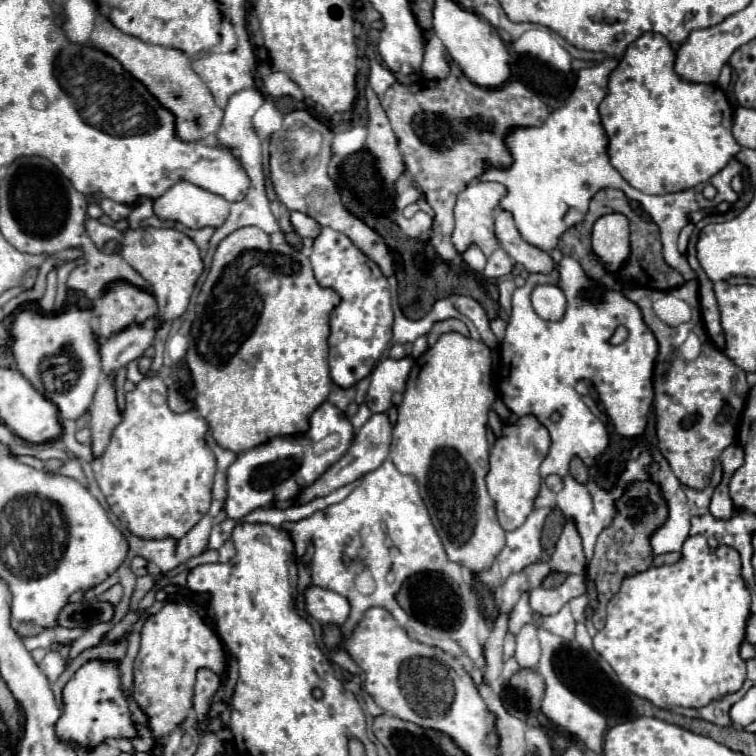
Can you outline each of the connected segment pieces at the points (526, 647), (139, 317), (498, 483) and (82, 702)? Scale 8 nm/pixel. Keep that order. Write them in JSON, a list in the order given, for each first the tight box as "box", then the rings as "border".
[{"box":[515,624,541,668],"border":[[[527,624],[521,628],[517,634],[517,650],[515,658],[521,668],[535,668],[539,658],[541,658],[541,648],[539,648],[539,638],[537,638],[537,626]]]},{"box":[93,280,157,338],"border":[[[117,280],[101,292],[93,302],[93,310],[99,316],[101,338],[109,338],[131,322],[145,322],[155,316],[157,302],[151,292],[141,290],[127,280]]]},{"box":[485,416,549,532],"border":[[[521,416],[515,422],[501,426],[501,434],[495,438],[489,450],[489,472],[485,476],[489,496],[495,502],[499,524],[505,532],[523,526],[527,516],[535,508],[535,498],[541,488],[539,466],[549,452],[549,432],[535,416]]]},{"box":[55,662,137,750],"border":[[[87,662],[77,670],[77,674],[63,688],[63,712],[61,712],[61,716],[55,724],[55,732],[57,732],[59,740],[65,740],[73,748],[85,748],[85,750],[97,748],[107,738],[127,738],[127,740],[131,740],[131,738],[137,736],[129,704],[127,704],[127,700],[123,696],[123,690],[121,690],[117,664],[113,664],[113,662]]]}]

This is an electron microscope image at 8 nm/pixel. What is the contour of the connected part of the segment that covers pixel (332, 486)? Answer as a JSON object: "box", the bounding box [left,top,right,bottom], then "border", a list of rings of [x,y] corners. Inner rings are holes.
{"box":[297,412,391,504],"border":[[[379,412],[379,414],[373,414],[365,424],[363,428],[355,434],[355,440],[349,448],[349,452],[339,460],[335,462],[319,480],[315,480],[311,486],[303,488],[299,494],[297,494],[297,504],[303,504],[303,502],[309,502],[317,496],[325,496],[349,482],[355,482],[359,480],[361,476],[365,476],[367,472],[373,472],[375,468],[379,468],[383,464],[383,460],[389,456],[389,446],[391,446],[391,420],[389,420],[389,414],[387,412]]]}

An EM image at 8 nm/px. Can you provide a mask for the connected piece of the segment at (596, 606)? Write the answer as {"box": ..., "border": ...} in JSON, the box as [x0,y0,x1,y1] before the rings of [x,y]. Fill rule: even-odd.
{"box":[587,480,669,630],"border":[[[653,480],[643,482],[639,494],[647,496],[651,500],[651,504],[655,504],[655,506],[649,506],[645,510],[645,518],[637,520],[639,512],[631,510],[631,508],[625,508],[625,504],[619,500],[617,508],[615,508],[613,524],[599,534],[599,540],[597,540],[597,546],[595,546],[595,554],[593,554],[593,558],[591,558],[589,566],[587,566],[589,600],[593,604],[593,618],[591,620],[593,620],[593,626],[597,630],[601,630],[605,626],[605,606],[607,606],[609,598],[613,594],[617,594],[617,586],[619,586],[621,578],[629,576],[629,574],[635,574],[635,572],[643,572],[643,570],[647,570],[653,564],[653,548],[651,548],[649,540],[651,540],[653,532],[663,526],[663,522],[667,520],[667,514],[669,514],[667,500],[663,498],[661,486],[657,482],[653,482]],[[631,530],[635,530],[635,544],[631,544],[631,534],[629,534]]]}

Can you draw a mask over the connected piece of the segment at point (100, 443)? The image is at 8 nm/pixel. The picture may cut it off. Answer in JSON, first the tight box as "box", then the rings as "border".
{"box":[89,374,121,456],"border":[[[115,374],[105,376],[105,380],[99,384],[99,388],[95,392],[95,400],[89,408],[89,414],[91,414],[89,430],[93,436],[93,456],[101,456],[105,452],[111,432],[121,422],[121,412],[117,408],[113,382],[115,382]]]}

